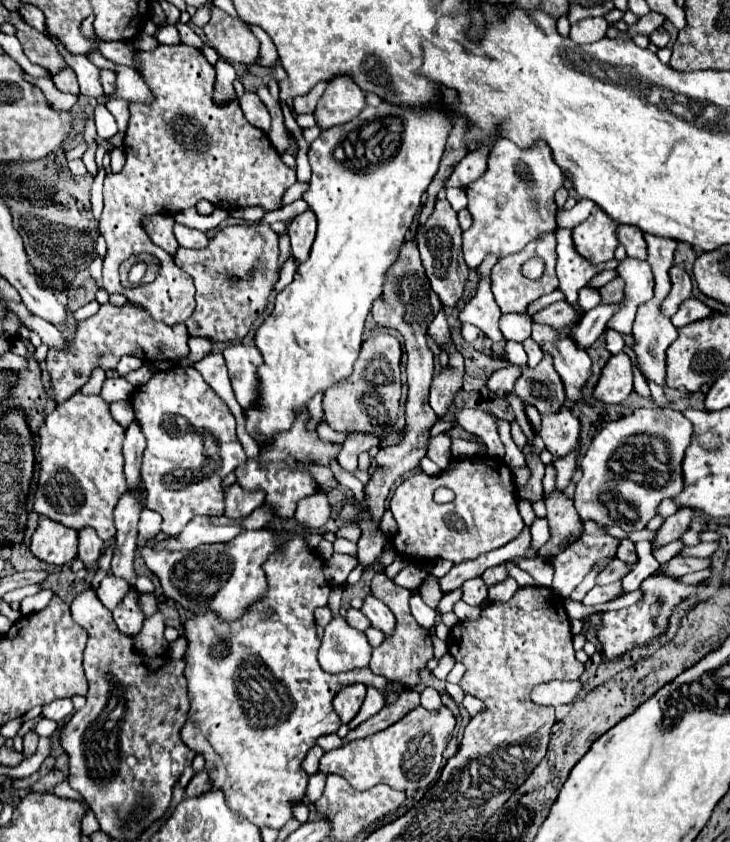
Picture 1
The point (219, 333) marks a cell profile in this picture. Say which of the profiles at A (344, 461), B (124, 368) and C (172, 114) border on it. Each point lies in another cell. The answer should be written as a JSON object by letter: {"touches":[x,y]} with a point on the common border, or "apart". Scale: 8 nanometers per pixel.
{"A":"apart","B":"apart","C":{"touches":[193,284]}}

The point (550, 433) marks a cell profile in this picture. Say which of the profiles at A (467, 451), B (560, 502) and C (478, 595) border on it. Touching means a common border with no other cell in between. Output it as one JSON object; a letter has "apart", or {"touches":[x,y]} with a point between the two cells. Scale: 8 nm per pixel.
{"A":"apart","B":"apart","C":"apart"}

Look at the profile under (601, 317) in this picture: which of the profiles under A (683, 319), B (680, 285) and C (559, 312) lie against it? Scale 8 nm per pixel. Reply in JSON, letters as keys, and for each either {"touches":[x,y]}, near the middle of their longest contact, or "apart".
{"A":"apart","B":"apart","C":{"touches":[577,323]}}

